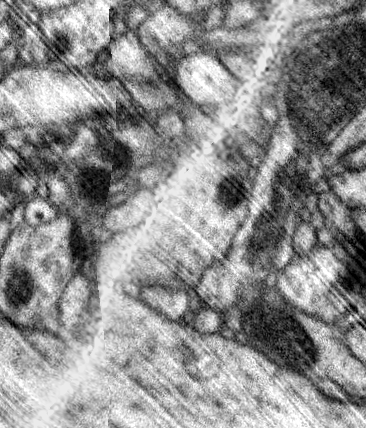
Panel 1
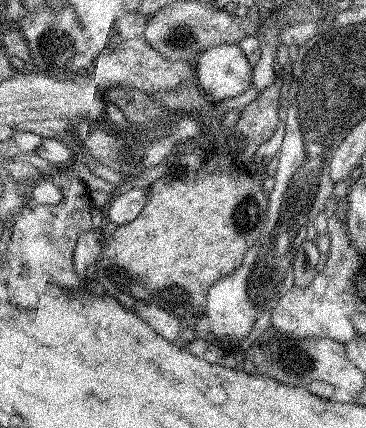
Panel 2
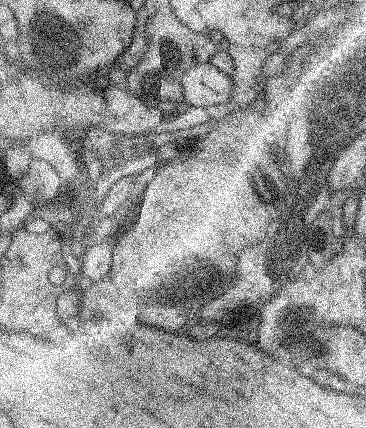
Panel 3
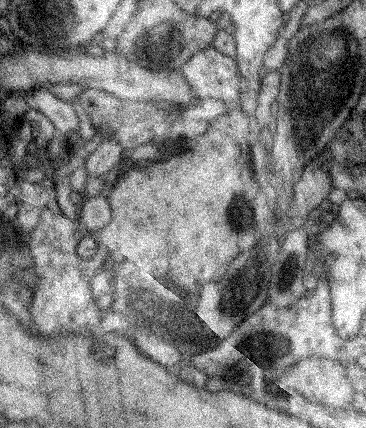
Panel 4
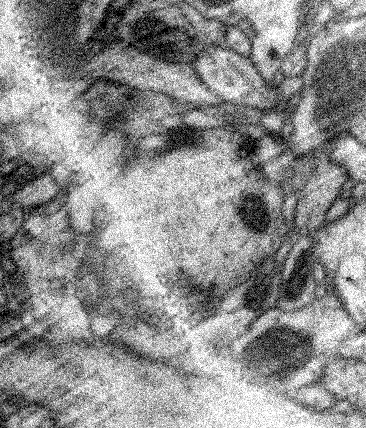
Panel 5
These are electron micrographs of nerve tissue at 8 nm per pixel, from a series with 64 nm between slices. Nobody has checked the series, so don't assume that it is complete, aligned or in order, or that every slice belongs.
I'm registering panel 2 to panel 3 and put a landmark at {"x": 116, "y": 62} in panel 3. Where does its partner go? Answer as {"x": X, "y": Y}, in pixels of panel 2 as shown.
{"x": 124, "y": 22}

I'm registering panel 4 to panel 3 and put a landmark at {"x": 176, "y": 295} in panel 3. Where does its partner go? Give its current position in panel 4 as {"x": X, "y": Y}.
{"x": 176, "y": 332}

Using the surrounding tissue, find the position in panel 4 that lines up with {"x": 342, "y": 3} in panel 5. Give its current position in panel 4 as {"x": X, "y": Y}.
{"x": 322, "y": 1}

